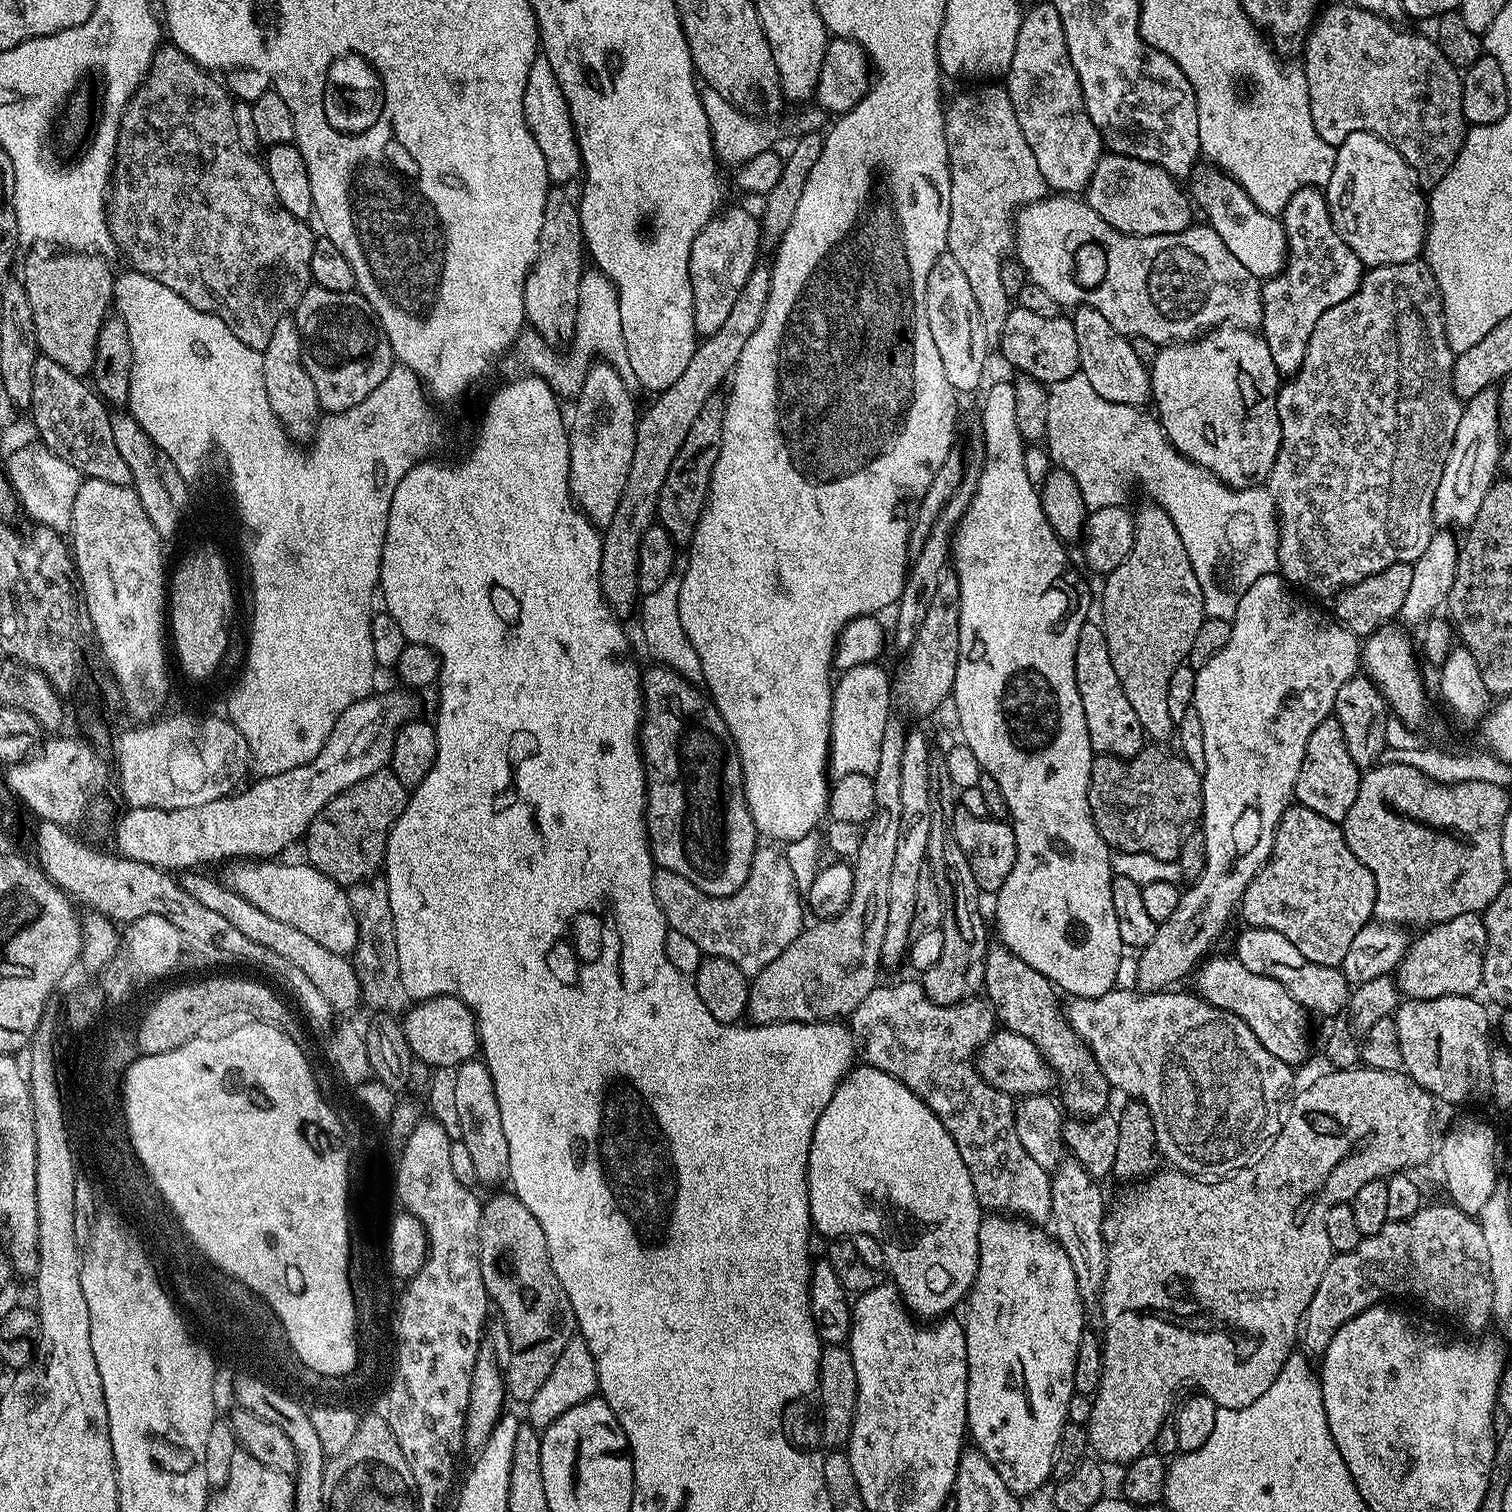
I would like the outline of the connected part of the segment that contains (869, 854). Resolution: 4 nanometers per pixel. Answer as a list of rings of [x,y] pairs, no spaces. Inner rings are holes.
[[[899,718],[888,721],[886,734],[882,734],[882,754],[878,758],[878,770],[873,774],[874,782],[874,814],[870,814],[864,823],[862,846],[858,846],[858,854],[851,857],[850,867],[854,874],[854,890],[850,894],[850,902],[836,916],[817,919],[816,924],[809,923],[804,931],[759,972],[751,977],[748,986],[747,1019],[753,1025],[785,1024],[786,1022],[802,1022],[803,1024],[827,1024],[851,1017],[853,1010],[878,986],[881,979],[882,942],[886,938],[886,921],[890,911],[890,877],[894,867],[894,853],[898,846],[898,830],[902,828],[902,750],[906,727]]]

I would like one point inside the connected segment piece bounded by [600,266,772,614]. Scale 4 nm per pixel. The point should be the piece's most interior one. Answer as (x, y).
(662, 427)

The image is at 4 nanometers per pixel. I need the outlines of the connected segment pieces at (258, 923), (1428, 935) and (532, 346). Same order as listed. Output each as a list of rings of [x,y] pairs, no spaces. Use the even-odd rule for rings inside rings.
[[[188,870],[181,875],[184,877],[179,877],[180,888],[186,894],[190,894],[190,898],[194,898],[209,910],[214,910],[220,917],[226,918],[226,922],[230,922],[230,926],[234,926],[234,930],[241,932],[244,937],[250,938],[250,942],[258,942],[258,946],[266,946],[266,950],[274,950],[274,954],[298,966],[298,970],[302,970],[302,974],[306,974],[306,978],[314,982],[315,988],[322,993],[322,998],[326,998],[333,1013],[348,1014],[351,1008],[361,1007],[359,980],[355,974],[353,961],[348,956],[339,956],[326,950],[326,946],[318,946],[318,942],[302,934],[302,930],[297,930],[295,926],[286,926],[286,922],[278,922],[278,918],[270,918],[270,914],[265,914],[263,910],[258,910],[258,906],[246,902],[246,898],[242,898],[230,886],[225,883],[218,884],[210,877],[201,874],[202,872],[198,870]]]
[[[1479,912],[1458,914],[1458,918],[1433,924],[1421,931],[1400,959],[1394,979],[1403,995],[1414,1000],[1443,996],[1470,996],[1481,991],[1482,962],[1486,954],[1486,926]]]
[[[598,270],[585,271],[580,283],[580,309],[576,315],[576,335],[571,341],[571,348],[569,356],[560,357],[556,353],[559,351],[548,345],[535,330],[524,330],[516,340],[514,353],[528,367],[531,375],[544,377],[544,381],[560,398],[579,396],[588,369],[597,358],[606,358],[607,363],[621,374],[630,373],[626,342],[622,338],[622,314],[618,314],[618,294],[612,281]]]

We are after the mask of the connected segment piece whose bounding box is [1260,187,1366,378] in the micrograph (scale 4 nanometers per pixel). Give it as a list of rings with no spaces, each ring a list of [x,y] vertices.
[[[1319,187],[1303,188],[1294,194],[1284,207],[1282,223],[1288,239],[1288,261],[1277,276],[1263,281],[1260,293],[1264,313],[1260,328],[1266,346],[1270,346],[1274,366],[1281,377],[1291,378],[1302,366],[1302,358],[1306,358],[1306,346],[1318,318],[1358,290],[1366,265],[1336,233],[1327,195]]]

